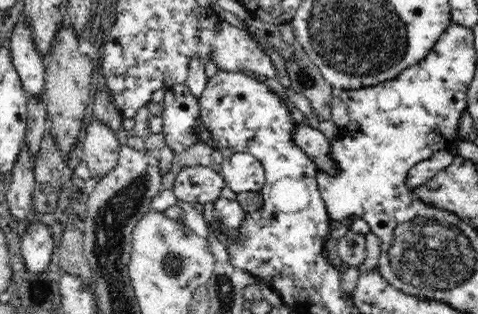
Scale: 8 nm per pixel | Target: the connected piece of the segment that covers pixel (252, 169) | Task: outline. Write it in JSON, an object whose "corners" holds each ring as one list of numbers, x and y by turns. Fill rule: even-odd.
{"corners":[[234,153,221,162,222,177,231,190,240,192,258,192,265,186,263,164,250,153]]}

